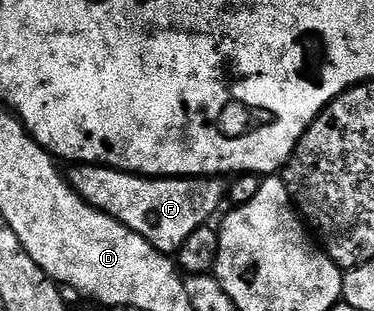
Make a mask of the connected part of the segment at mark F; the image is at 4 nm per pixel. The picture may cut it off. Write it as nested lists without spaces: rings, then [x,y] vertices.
[[[77,164],[71,170],[66,179],[87,204],[122,222],[122,226],[134,230],[134,234],[146,238],[150,246],[165,254],[179,253],[182,242],[186,242],[194,230],[205,227],[219,210],[220,203],[223,205],[226,200],[226,184],[220,178],[153,178],[119,172],[102,164]]]

